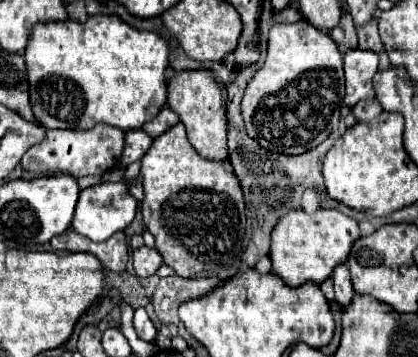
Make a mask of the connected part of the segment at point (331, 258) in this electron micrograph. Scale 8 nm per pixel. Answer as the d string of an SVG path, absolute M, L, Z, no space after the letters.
M302 209L290 211L278 221L272 233L272 273L282 277L288 287L300 287L304 283L316 283L330 279L334 265L346 263L354 241L360 237L358 221L336 211L336 209L318 209L316 213L306 213Z

